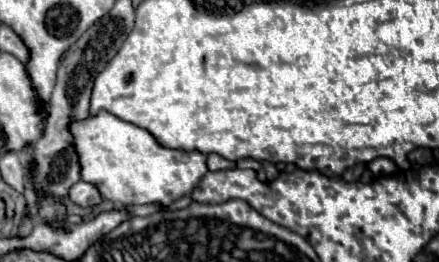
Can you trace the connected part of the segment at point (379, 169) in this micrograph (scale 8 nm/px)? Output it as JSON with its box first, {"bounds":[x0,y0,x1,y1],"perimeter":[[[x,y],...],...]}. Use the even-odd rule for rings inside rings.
{"bounds":[368,157,396,175],"perimeter":[[[386,157],[374,159],[368,167],[370,167],[370,171],[372,171],[374,175],[390,175],[390,173],[396,173],[394,161],[390,161],[390,159],[386,159]]]}

